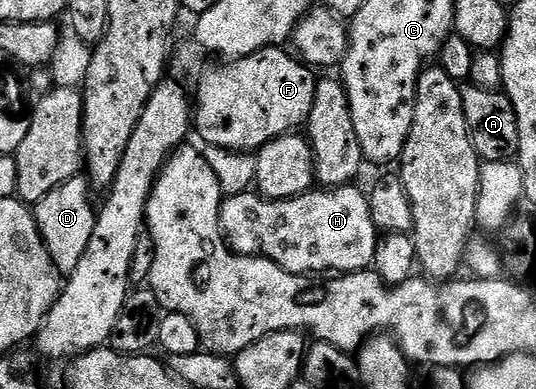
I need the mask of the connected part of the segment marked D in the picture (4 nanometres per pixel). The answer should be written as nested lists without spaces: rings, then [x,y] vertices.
[[[79,173],[74,178],[64,181],[64,185],[56,185],[56,189],[48,193],[48,197],[33,204],[32,210],[38,232],[41,233],[50,259],[59,272],[71,271],[84,253],[84,249],[88,247],[96,218],[96,207],[95,204],[90,204],[90,195],[92,196],[90,181],[85,174]]]

